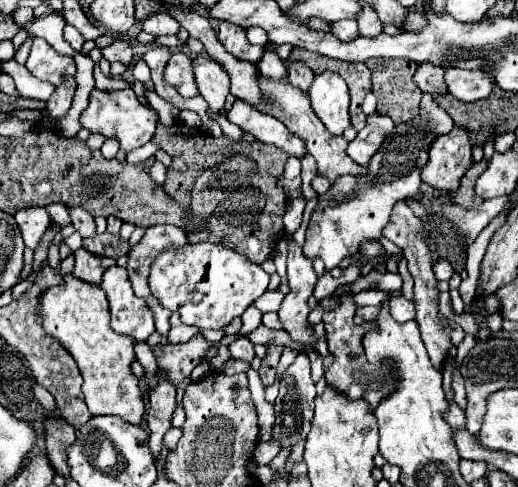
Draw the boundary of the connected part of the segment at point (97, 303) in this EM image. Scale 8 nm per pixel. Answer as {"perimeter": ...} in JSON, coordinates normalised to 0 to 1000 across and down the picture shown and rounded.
{"perimeter":[[[139,561],[124,565],[124,581],[89,593],[85,602],[77,602],[73,610],[73,630],[69,630],[73,651],[81,655],[81,671],[85,680],[104,692],[120,713],[127,713],[127,721],[143,733],[158,774],[162,774],[162,815],[166,815],[166,832],[174,840],[178,852],[228,852],[259,873],[266,873],[274,864],[278,852],[278,819],[266,795],[266,778],[255,770],[251,762],[251,745],[259,741],[259,696],[224,684],[212,671],[212,643],[208,643],[208,622],[205,622],[205,602],[197,598],[193,585],[181,581],[166,581],[158,573],[147,573]]]}

